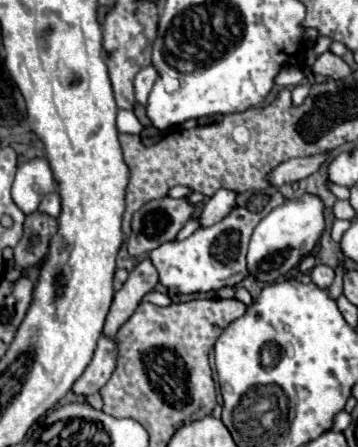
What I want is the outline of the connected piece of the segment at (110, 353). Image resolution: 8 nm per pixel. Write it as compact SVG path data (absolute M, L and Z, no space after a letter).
M102 334L98 340L92 362L86 366L82 376L74 382L72 390L76 394L84 394L84 396L98 392L110 380L110 376L116 368L116 356L118 356L116 340Z

